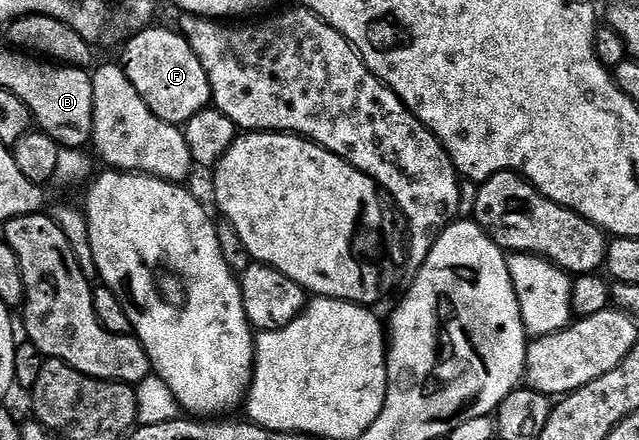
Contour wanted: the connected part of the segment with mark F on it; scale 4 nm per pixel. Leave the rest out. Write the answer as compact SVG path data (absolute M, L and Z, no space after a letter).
M149 25L131 36L133 39L124 47L122 66L130 85L138 89L157 117L167 123L183 125L194 113L212 103L210 81L206 69L202 69L202 61L198 61L194 49L190 49L179 30L156 26Z

